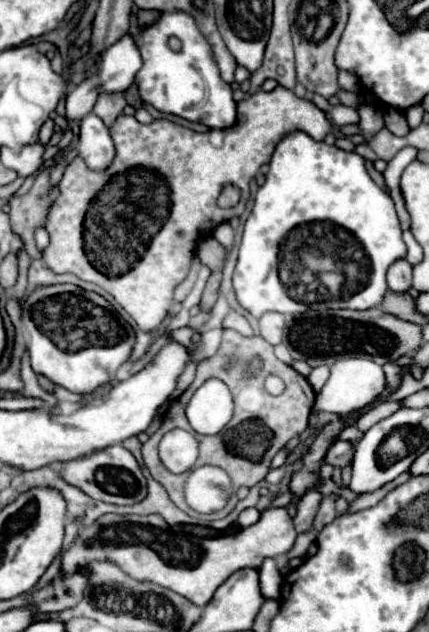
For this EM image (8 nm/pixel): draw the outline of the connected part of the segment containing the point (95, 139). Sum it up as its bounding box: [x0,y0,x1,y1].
[78,114,116,170]

